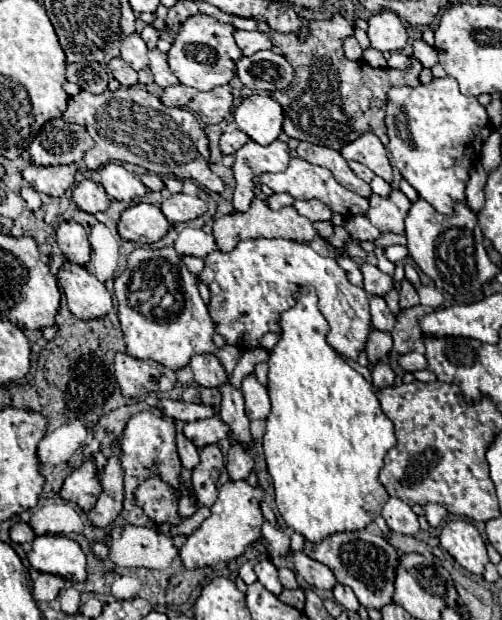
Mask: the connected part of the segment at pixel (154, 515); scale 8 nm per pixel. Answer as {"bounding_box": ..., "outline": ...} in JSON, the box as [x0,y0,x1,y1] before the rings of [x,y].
{"bounding_box":[134,473,182,527],"outline":[[[158,473],[144,479],[134,489],[134,501],[148,515],[148,519],[158,527],[164,523],[170,523],[172,527],[176,527],[182,521],[182,517],[178,513],[176,493],[168,485],[168,481],[164,481]]]}

